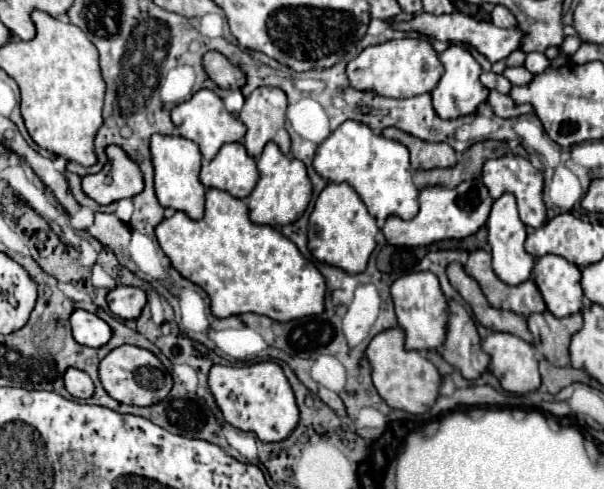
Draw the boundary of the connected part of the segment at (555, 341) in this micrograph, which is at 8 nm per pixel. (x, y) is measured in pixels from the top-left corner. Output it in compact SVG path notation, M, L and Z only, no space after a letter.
M549 312L541 314L541 342L543 342L543 354L553 366L569 366L569 342L571 336L581 330L583 316L571 314L567 318L555 318Z

